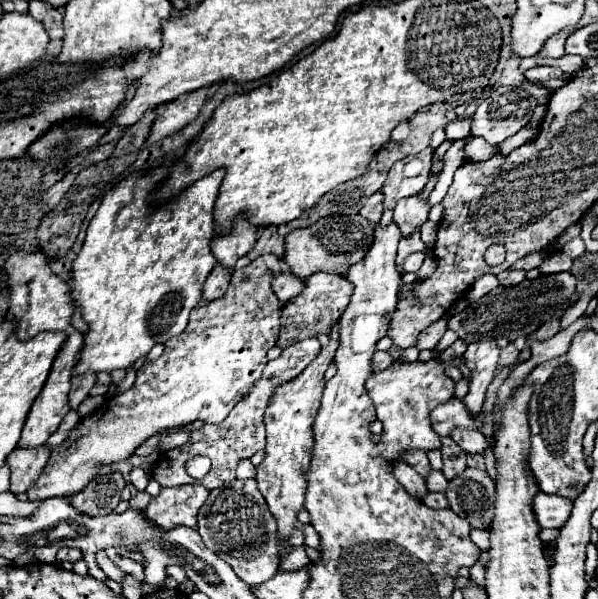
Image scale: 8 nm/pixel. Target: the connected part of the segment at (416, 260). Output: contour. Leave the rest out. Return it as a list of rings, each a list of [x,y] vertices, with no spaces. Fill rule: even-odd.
[[[413,253],[413,255],[409,255],[409,257],[405,259],[405,263],[403,263],[403,269],[405,269],[407,273],[417,273],[417,271],[421,269],[425,257],[427,257],[425,253]]]

